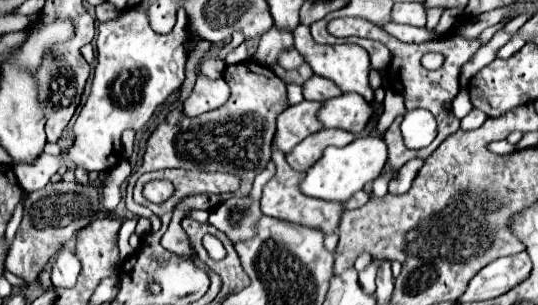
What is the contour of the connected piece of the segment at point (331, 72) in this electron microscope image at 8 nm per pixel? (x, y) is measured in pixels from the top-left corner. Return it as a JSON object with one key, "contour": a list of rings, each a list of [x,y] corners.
{"contour":[[[297,25],[295,31],[293,31],[293,37],[295,37],[295,49],[313,67],[315,75],[331,79],[333,83],[337,83],[337,87],[341,91],[355,91],[361,97],[365,97],[369,103],[373,101],[373,89],[369,85],[371,65],[369,65],[369,55],[363,47],[351,45],[351,43],[345,43],[345,45],[317,45],[311,39],[311,33],[309,33],[307,25]]]}

